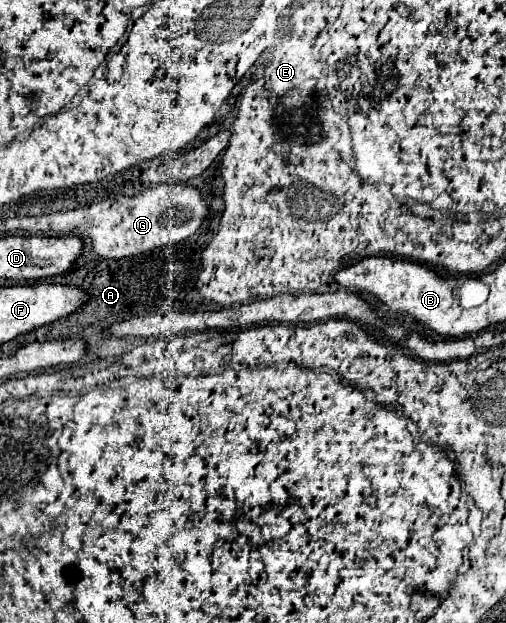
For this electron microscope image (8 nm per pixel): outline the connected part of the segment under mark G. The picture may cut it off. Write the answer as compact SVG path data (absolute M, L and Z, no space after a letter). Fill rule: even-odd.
M154 185L134 197L102 201L78 211L56 213L56 235L78 235L92 241L92 251L100 259L122 259L190 237L206 217L208 207L202 195L190 185Z

